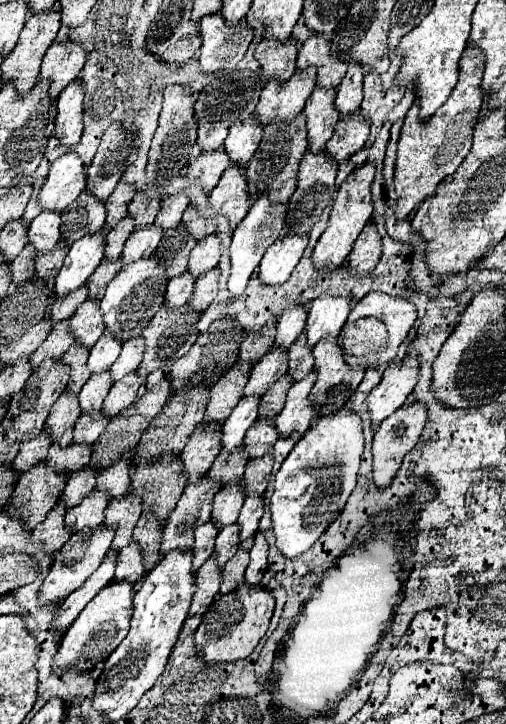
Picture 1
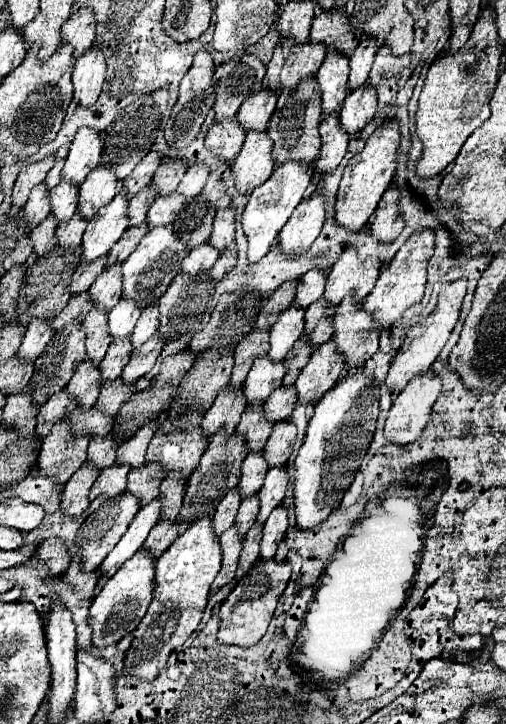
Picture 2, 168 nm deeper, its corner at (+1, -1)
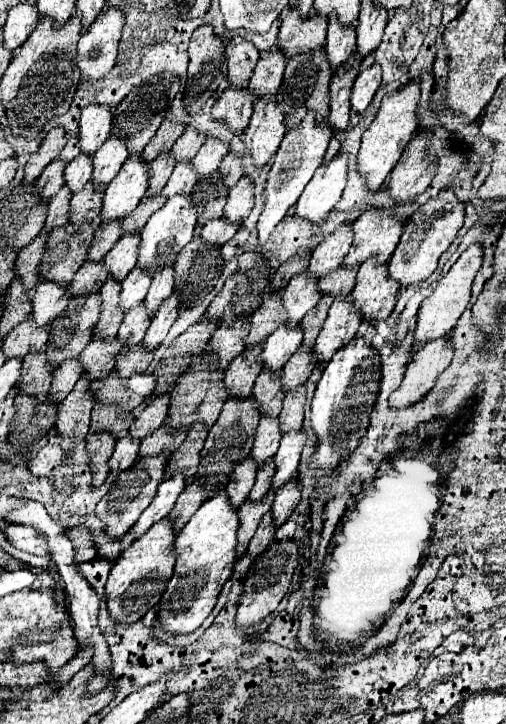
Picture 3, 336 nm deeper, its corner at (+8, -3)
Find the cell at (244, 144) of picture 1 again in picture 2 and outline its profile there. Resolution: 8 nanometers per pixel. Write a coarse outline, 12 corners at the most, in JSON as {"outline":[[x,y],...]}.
{"outline":[[261,87],[243,101],[237,117],[247,131],[263,131],[279,93]]}

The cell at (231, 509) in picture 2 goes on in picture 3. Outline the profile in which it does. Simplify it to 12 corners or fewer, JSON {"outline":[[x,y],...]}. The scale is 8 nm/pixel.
{"outline":[[246,457],[226,487],[230,503],[240,507],[254,485],[256,465]]}

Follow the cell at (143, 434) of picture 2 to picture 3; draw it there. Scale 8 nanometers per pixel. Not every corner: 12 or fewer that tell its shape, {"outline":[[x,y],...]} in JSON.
{"outline":[[168,395],[154,397],[138,411],[130,437],[144,439],[160,429]]}

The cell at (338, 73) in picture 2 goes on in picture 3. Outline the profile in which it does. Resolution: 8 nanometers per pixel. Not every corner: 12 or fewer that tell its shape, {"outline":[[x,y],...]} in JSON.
{"outline":[[328,19],[324,51],[332,71],[352,55],[356,31]]}

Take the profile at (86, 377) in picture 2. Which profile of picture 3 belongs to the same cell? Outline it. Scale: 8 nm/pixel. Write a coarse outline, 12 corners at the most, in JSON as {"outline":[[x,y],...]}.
{"outline":[[90,341],[80,353],[90,381],[106,379],[120,347],[114,341]]}

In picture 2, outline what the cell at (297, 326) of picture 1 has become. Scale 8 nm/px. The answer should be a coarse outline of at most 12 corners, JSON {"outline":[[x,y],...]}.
{"outline":[[307,271],[297,285],[295,305],[309,307],[323,297],[327,273]]}

